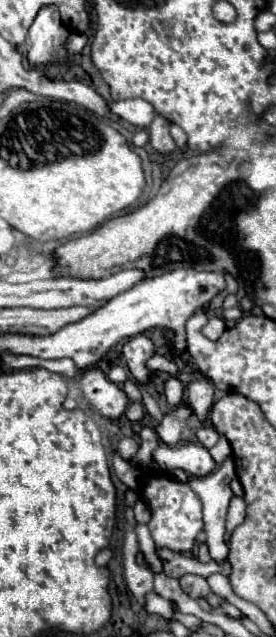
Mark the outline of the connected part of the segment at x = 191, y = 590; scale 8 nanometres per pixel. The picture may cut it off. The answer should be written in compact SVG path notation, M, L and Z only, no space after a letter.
M185 574L185 576L179 578L179 584L181 584L181 590L183 590L187 596L191 596L191 598L195 598L195 600L197 600L197 598L207 600L211 608L219 608L219 606L223 604L223 598L217 596L217 594L213 594L213 592L209 590L209 584L207 584L207 580L205 580L203 576Z

